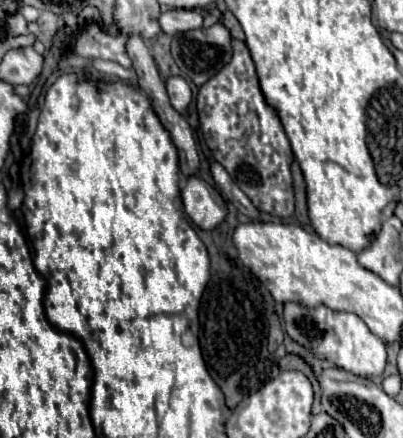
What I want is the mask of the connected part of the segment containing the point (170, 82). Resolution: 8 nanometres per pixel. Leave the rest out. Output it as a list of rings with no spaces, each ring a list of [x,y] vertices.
[[[169,77],[165,81],[167,85],[167,93],[169,93],[169,99],[171,99],[171,105],[183,113],[187,109],[187,105],[191,103],[191,87],[189,83],[183,79],[183,77]]]

